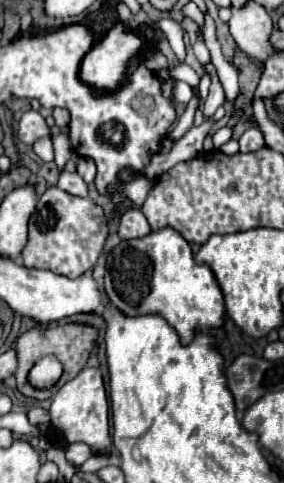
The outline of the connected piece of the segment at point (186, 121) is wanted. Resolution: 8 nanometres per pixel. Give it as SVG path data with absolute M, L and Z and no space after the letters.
M193 88L193 98L187 102L187 108L185 108L185 112L183 112L183 116L179 118L179 122L177 122L177 126L173 128L173 132L169 134L173 140L179 140L191 126L193 126L193 116L195 116L195 110L197 110L197 106L201 104L201 96L199 96L199 90L197 88Z

